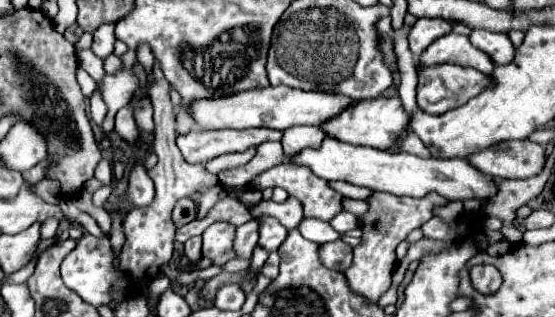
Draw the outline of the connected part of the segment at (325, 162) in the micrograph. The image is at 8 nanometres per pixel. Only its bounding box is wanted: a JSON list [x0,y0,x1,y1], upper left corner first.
[292,137,498,201]

